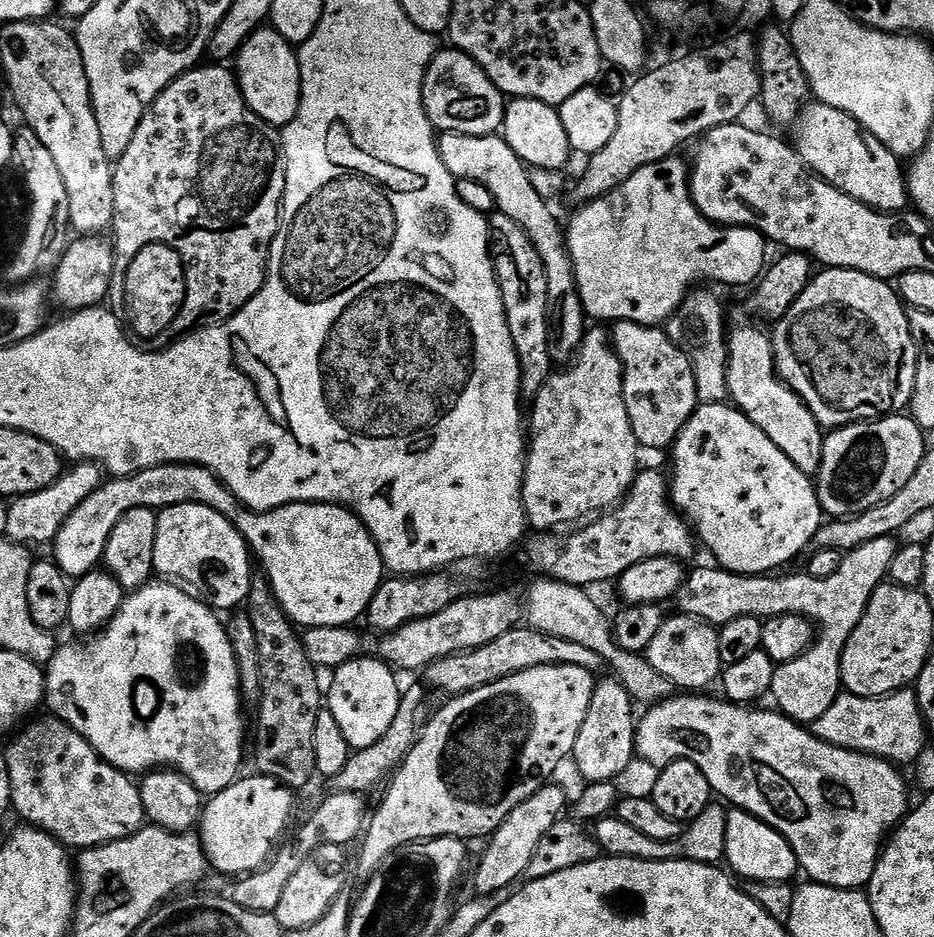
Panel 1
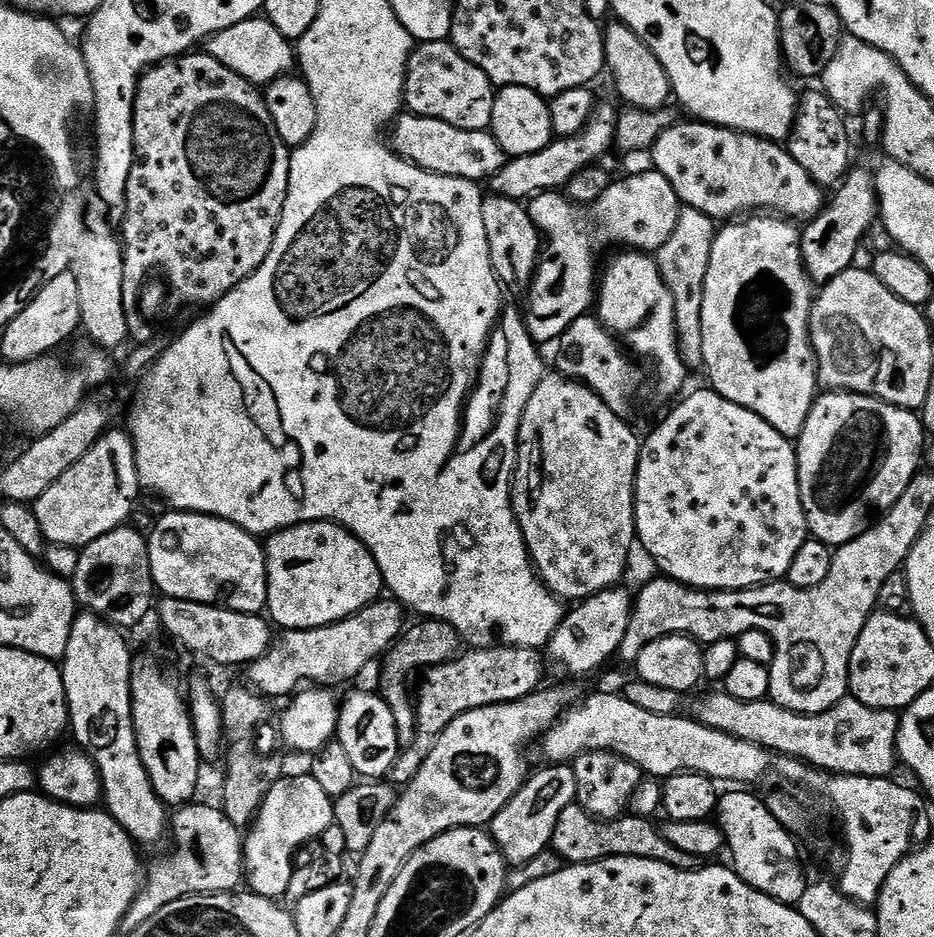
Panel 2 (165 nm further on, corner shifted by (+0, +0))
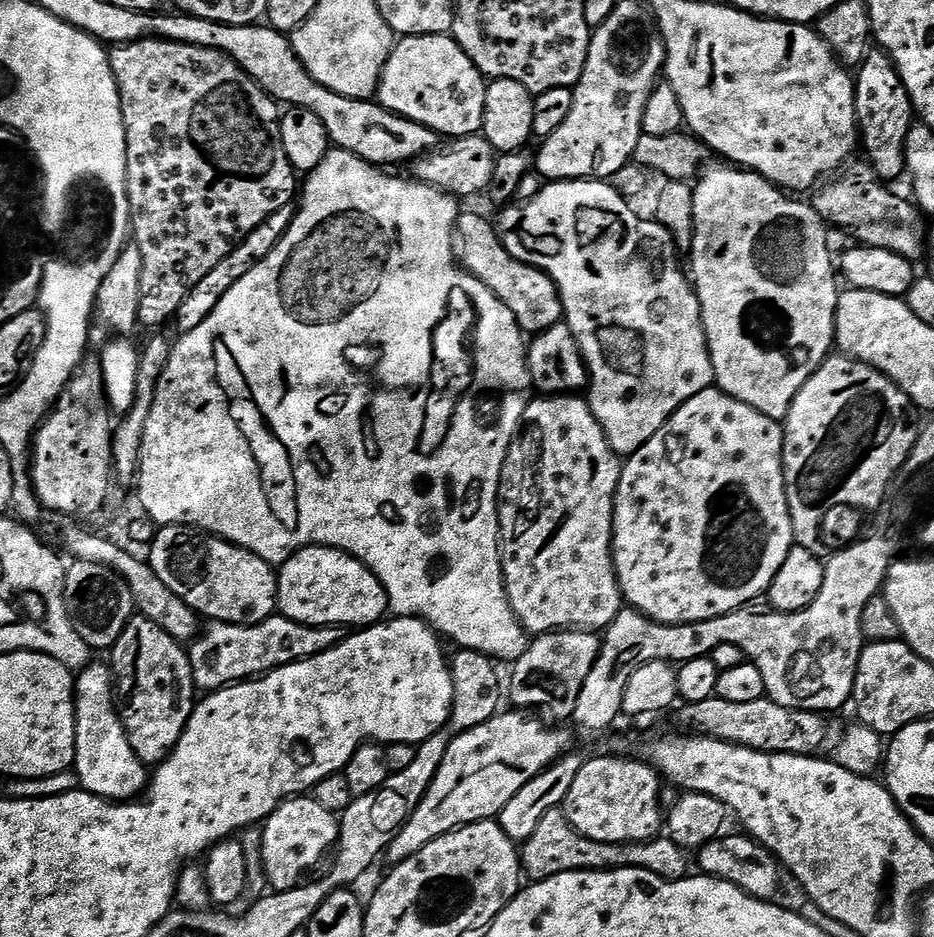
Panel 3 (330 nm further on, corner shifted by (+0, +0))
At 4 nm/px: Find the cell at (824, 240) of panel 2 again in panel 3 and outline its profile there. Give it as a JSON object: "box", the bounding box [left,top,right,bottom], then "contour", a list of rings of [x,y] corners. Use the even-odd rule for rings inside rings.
{"box":[854,50,914,182],"contour":[[[883,50],[869,51],[854,76],[856,86],[856,126],[858,140],[867,163],[885,182],[893,182],[905,175],[906,142],[914,123],[912,99],[898,74],[896,64]],[[913,116],[913,117],[912,117]]]}

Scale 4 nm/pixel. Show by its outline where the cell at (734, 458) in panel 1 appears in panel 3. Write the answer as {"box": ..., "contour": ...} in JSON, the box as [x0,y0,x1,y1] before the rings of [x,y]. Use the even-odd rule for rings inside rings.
{"box":[612,386,793,624],"contour":[[[713,386],[694,394],[694,398],[686,401],[660,427],[658,434],[654,434],[650,442],[646,442],[633,456],[623,461],[614,506],[612,557],[616,563],[616,577],[625,601],[652,620],[663,624],[702,622],[759,601],[756,599],[759,596],[761,599],[767,593],[770,582],[774,582],[774,574],[782,570],[782,562],[786,562],[786,554],[790,554],[793,546],[792,519],[784,485],[784,429],[781,421],[771,420],[766,414],[754,410],[754,406],[746,406],[746,402],[721,392],[719,388]]]}

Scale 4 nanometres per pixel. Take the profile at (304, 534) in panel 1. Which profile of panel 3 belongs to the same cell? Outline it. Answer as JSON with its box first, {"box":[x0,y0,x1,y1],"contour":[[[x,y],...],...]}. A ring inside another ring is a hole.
{"box":[276,546,389,628],"contour":[[[319,546],[300,548],[285,564],[279,565],[276,578],[276,602],[283,616],[299,624],[311,624],[314,628],[349,626],[348,624],[371,626],[383,621],[389,611],[388,595],[382,582],[361,560],[355,560],[347,552],[339,552],[336,548]]]}

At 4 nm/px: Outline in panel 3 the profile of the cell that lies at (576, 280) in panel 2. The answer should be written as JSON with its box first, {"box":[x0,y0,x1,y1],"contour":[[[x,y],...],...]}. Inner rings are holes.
{"box":[454,211,564,334],"contour":[[[461,211],[454,233],[456,259],[464,269],[477,276],[510,311],[525,334],[539,334],[561,323],[564,307],[556,284],[542,270],[514,258],[500,243],[497,229],[476,212]]]}

